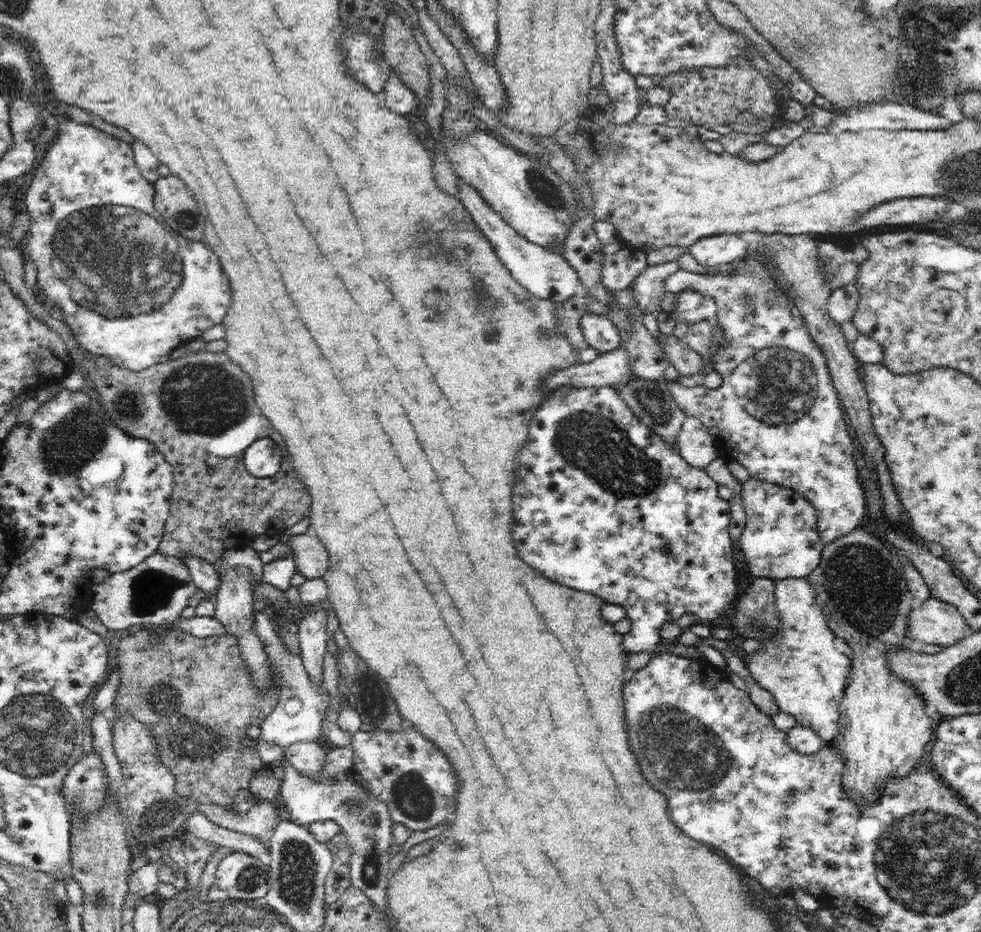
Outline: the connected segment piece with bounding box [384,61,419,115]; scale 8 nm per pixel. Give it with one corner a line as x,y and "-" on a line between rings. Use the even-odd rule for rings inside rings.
385,61
388,65
388,78
386,78
384,88
384,99
387,107
391,108
398,115
408,114
419,105
417,94
411,86
404,82
400,73
393,64

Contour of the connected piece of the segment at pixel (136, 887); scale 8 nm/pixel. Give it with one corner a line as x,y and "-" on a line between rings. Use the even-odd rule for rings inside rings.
159,861
148,863
130,875
129,890
122,905
122,907
124,906
124,908
122,908
124,912
134,910
137,902
143,900
145,896
157,893
159,884
157,873
160,866

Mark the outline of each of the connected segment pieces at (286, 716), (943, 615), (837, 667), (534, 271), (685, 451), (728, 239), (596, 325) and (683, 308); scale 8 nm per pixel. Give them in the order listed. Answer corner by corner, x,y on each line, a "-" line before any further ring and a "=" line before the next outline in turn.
255,613
255,617
258,624
256,633
264,642
270,660
275,666
276,673
278,673
279,699
278,704
260,726
260,736
258,736
260,740
254,740
242,735
237,740
237,744
242,747
244,753
246,751
256,751
258,753
260,742
270,744
270,746
282,746
282,748
286,749
287,746
298,741
321,739
322,718
324,718
324,712
326,712
329,704
329,695
326,695
326,693
316,695
314,693
314,689
312,689
312,685
308,681
308,673
306,673
302,657
296,652
291,652
282,643
282,639
277,635
278,630
272,624
272,621
260,613
=
938,599
915,602
906,614
906,640
924,644
953,645
963,638
964,617
956,607
=
781,578
775,582
776,604
782,618
782,632
777,641
768,641
759,653
746,656
745,661
751,675
767,688
779,704
783,713
791,714
798,723
812,729
827,745
833,746
837,738
840,705
851,681
853,659
839,652
834,645
835,635
829,628
820,607
814,599
814,588
804,578
=
460,180
458,185
460,186
460,200
463,201
466,210
471,214
482,234
491,242
497,257
506,265
520,286
523,286
534,298
548,300
555,305
561,304
576,294
576,286
579,283
577,272
568,264
562,253
536,244
518,234
514,228
504,222
504,219
492,207
489,207
480,198
476,191
461,183
=
687,418
680,431
679,454
694,468
707,468
718,458
708,433
694,418
=
716,235
699,239
688,247
688,254
702,269
717,271
746,255
748,245
736,235
=
586,309
579,325
585,335
585,342
601,355
618,352
623,347
618,329
606,316
591,314
=
684,291
676,295
674,316
690,325
700,320
710,320
717,315
717,306
710,297

